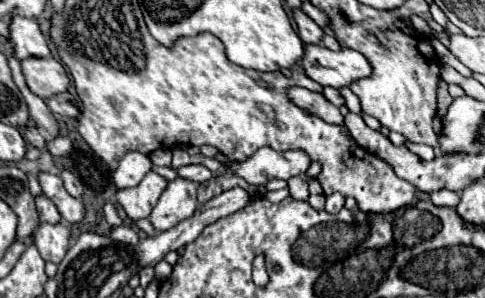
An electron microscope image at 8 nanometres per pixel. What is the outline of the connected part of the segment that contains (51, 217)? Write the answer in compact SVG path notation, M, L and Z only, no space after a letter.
M38 195L34 197L38 213L40 213L40 221L60 221L60 213L56 209L56 205L46 197L46 195Z

